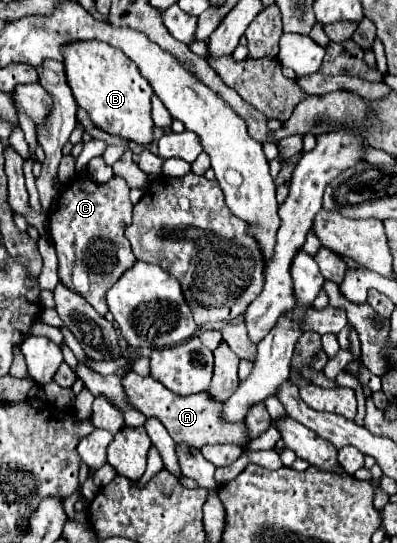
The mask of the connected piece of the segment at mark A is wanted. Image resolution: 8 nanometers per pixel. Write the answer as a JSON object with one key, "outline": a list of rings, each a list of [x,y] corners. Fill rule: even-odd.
{"outline":[[[129,371],[123,377],[123,387],[125,387],[129,401],[143,415],[161,419],[161,423],[167,427],[167,431],[175,443],[189,443],[191,447],[197,447],[197,449],[201,449],[203,445],[209,445],[209,443],[233,443],[239,447],[249,443],[249,433],[247,433],[245,421],[243,423],[223,423],[223,417],[219,415],[219,411],[223,411],[223,401],[215,401],[207,391],[189,395],[189,397],[181,397],[181,395],[167,391],[153,377],[141,377],[135,371]]]}

